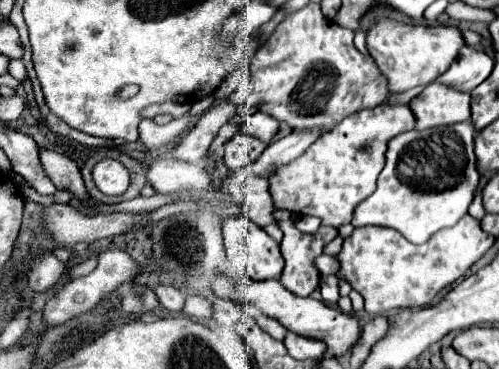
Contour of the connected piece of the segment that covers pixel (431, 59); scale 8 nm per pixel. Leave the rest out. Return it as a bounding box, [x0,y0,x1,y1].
[367,20,465,94]

